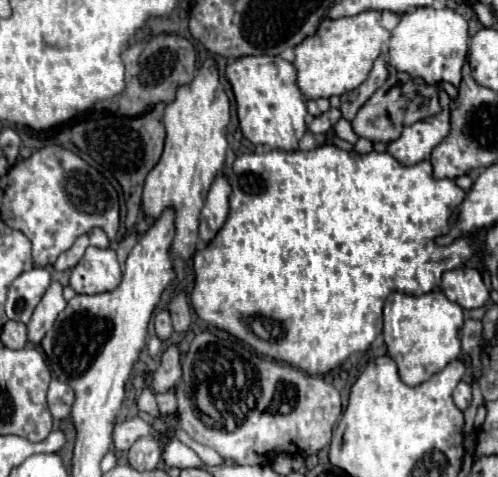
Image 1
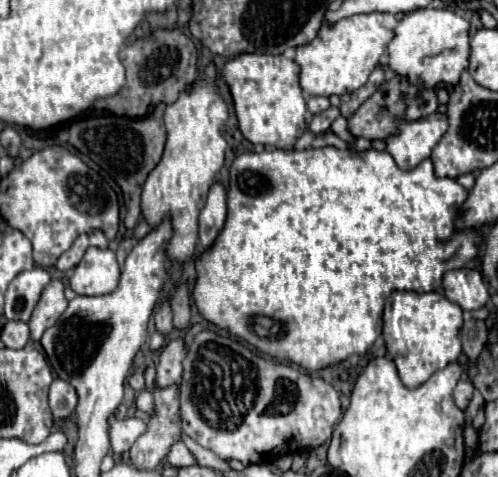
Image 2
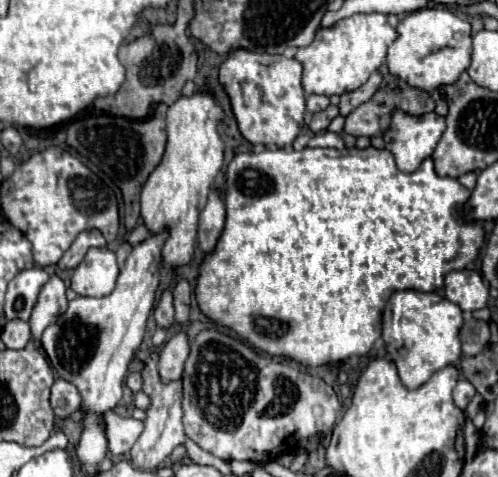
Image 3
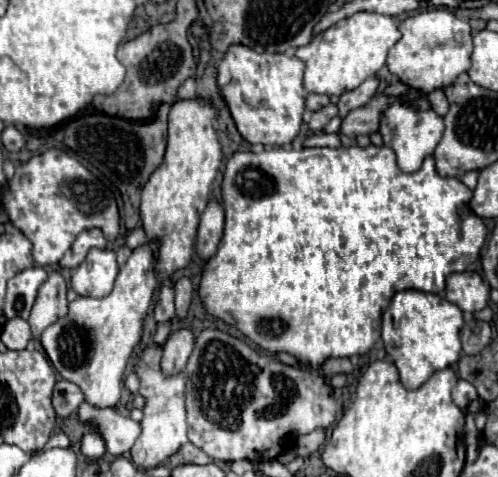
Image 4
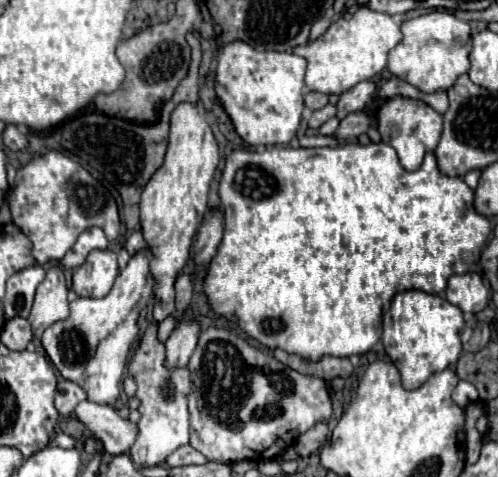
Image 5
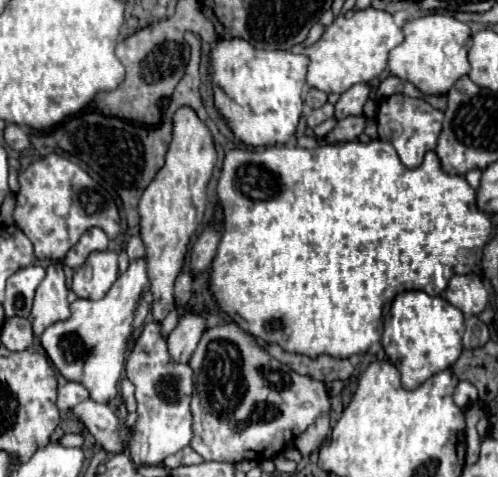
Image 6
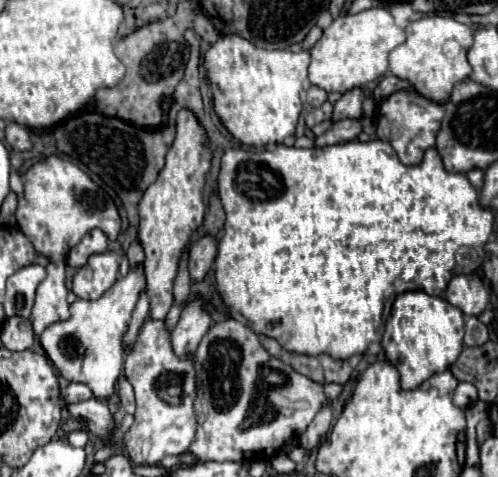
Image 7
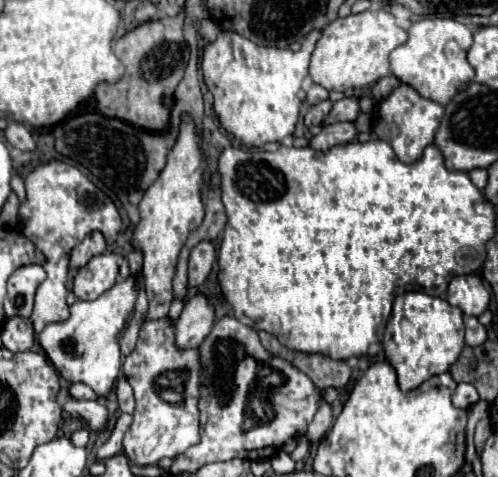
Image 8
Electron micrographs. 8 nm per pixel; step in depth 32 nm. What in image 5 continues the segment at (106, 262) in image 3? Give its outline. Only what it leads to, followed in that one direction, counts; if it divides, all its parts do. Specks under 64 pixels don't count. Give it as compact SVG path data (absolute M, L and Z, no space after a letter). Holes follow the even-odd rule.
M92 250L82 266L74 270L72 290L84 298L104 298L118 276L116 254L110 250Z

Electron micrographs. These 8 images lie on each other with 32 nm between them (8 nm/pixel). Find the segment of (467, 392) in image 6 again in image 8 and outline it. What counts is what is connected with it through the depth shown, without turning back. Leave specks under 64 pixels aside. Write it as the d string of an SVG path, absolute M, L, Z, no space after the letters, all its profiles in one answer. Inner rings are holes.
M462 382L462 384L458 384L458 388L454 390L454 394L452 394L452 404L456 406L456 408L462 408L462 410L468 410L472 404L476 404L480 400L480 396L478 396L478 392L476 392L476 388L472 388L472 384L466 384L466 382Z

